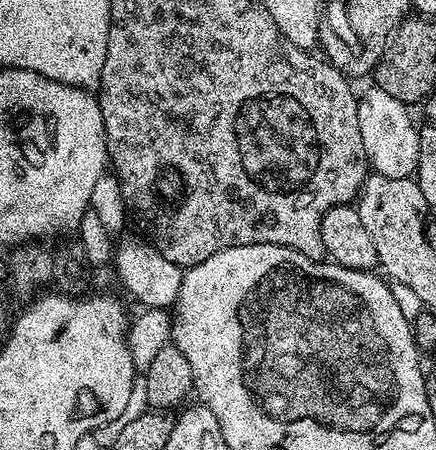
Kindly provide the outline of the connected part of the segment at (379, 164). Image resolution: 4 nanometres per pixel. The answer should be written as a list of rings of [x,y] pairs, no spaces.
[[[375,86],[361,93],[358,104],[359,132],[371,169],[394,179],[411,177],[420,162],[420,135],[407,112],[407,105]]]

